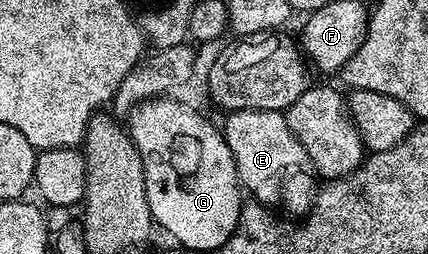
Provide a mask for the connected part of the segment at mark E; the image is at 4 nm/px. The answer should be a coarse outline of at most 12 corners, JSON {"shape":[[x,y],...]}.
{"shape":[[284,112],[222,123],[255,202],[307,216],[318,176]]}

